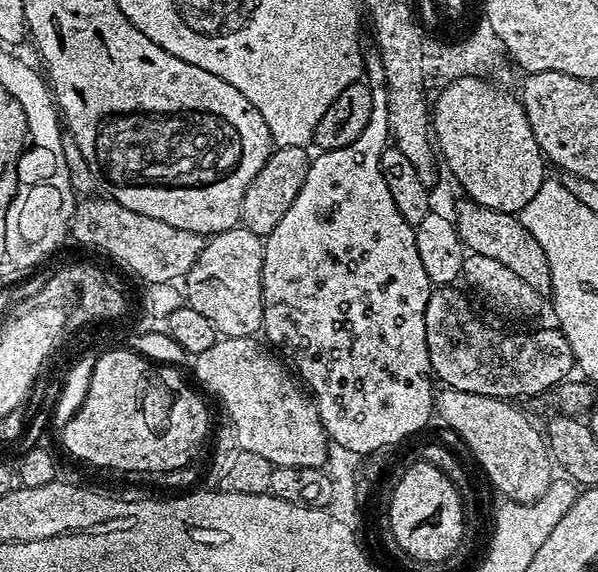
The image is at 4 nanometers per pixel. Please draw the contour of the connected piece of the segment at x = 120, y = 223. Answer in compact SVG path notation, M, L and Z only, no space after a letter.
M84 198L77 203L72 216L71 239L88 248L97 248L118 267L144 280L145 285L179 281L188 273L190 266L194 266L198 254L202 254L206 240L201 233L175 228L158 218L126 210L126 206L111 198L96 199Z

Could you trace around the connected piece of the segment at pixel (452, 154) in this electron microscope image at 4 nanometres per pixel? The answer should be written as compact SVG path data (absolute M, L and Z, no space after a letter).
M457 75L455 79L440 92L440 97L434 100L430 112L430 128L434 133L434 144L439 155L448 163L452 176L464 187L463 195L474 203L490 210L519 214L538 194L542 182L546 178L544 164L546 157L541 152L534 138L534 130L530 130L530 122L524 113L524 105L515 95L503 92L491 79L483 75Z

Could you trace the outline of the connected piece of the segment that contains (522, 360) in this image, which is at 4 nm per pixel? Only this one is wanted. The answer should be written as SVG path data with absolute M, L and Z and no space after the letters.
M456 286L437 287L426 308L426 346L433 373L441 385L483 396L500 390L496 388L551 390L571 373L568 371L573 371L570 342L559 327L504 333L479 320L458 289Z

